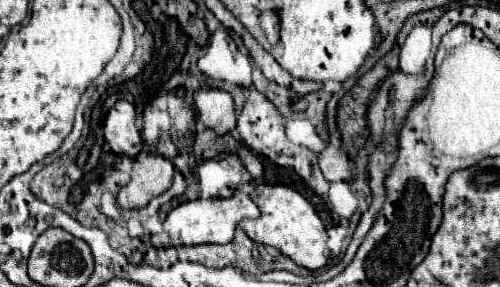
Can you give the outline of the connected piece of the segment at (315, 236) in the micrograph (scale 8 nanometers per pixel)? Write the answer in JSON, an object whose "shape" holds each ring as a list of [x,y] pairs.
{"shape":[[[257,185],[257,193],[253,195],[253,201],[261,209],[259,219],[243,219],[241,227],[243,231],[261,245],[277,247],[283,255],[293,259],[297,265],[317,271],[327,265],[329,261],[329,247],[327,247],[327,231],[315,213],[313,205],[299,195],[295,189],[285,185]]]}

